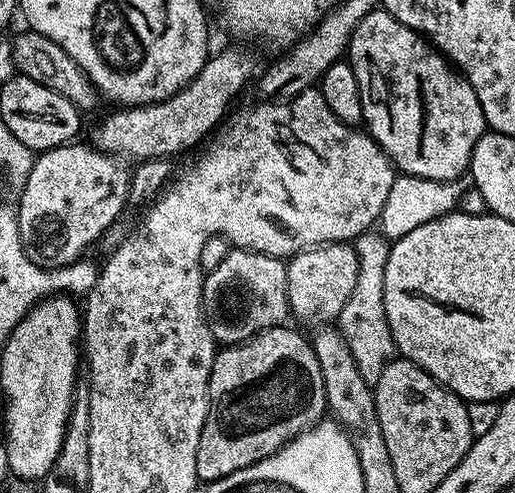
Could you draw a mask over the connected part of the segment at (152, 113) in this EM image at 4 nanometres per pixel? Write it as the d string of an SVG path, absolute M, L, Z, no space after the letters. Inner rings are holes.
M230 46L219 54L218 51L211 53L202 71L168 100L153 102L150 106L115 109L115 114L108 115L95 128L92 145L95 150L103 150L105 154L112 154L119 160L134 158L135 163L153 158L177 159L177 154L193 146L201 147L219 129L231 109L229 106L233 104L234 97L245 88L250 77L255 77L259 69L257 66L257 56L245 54L238 46Z

